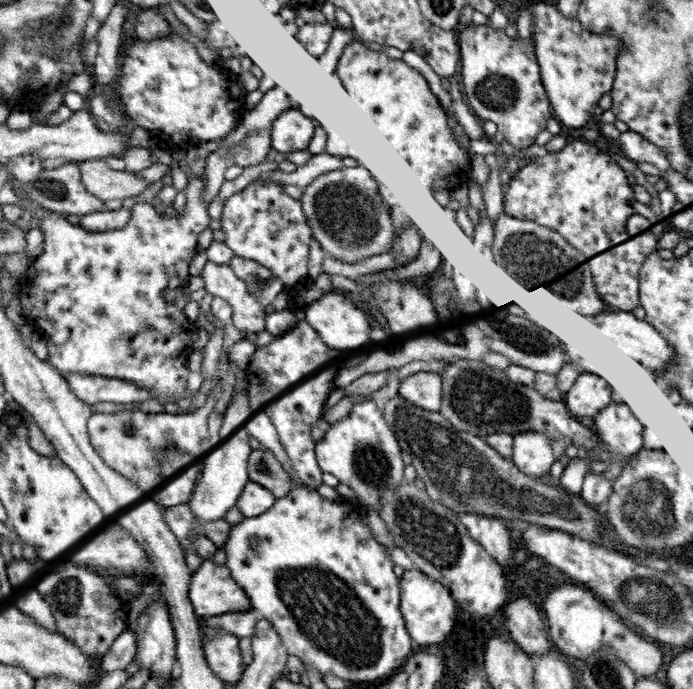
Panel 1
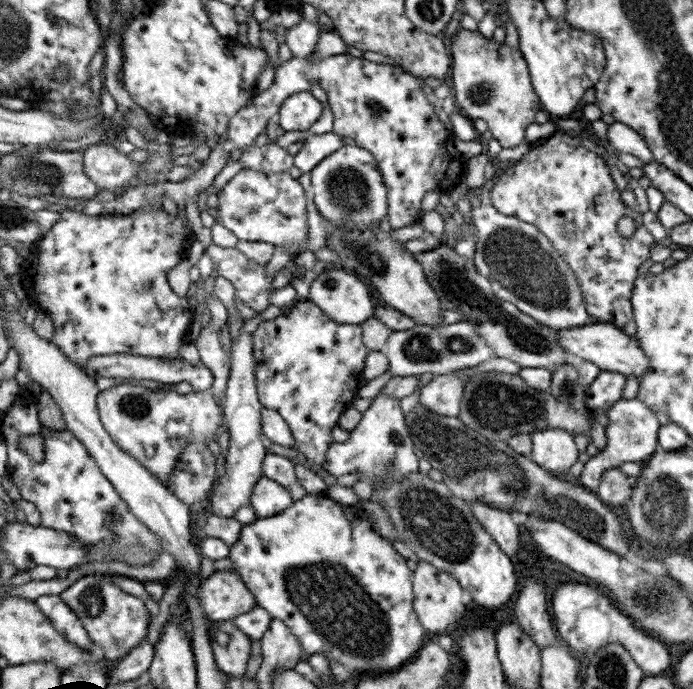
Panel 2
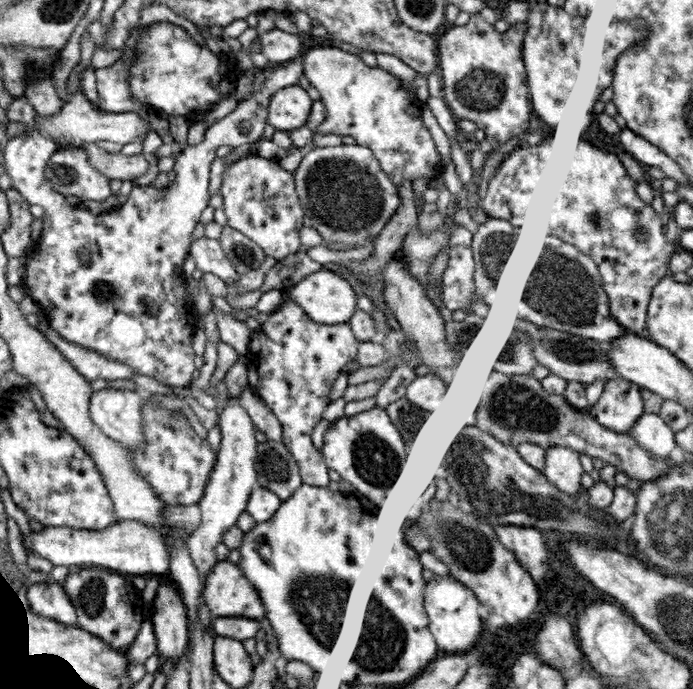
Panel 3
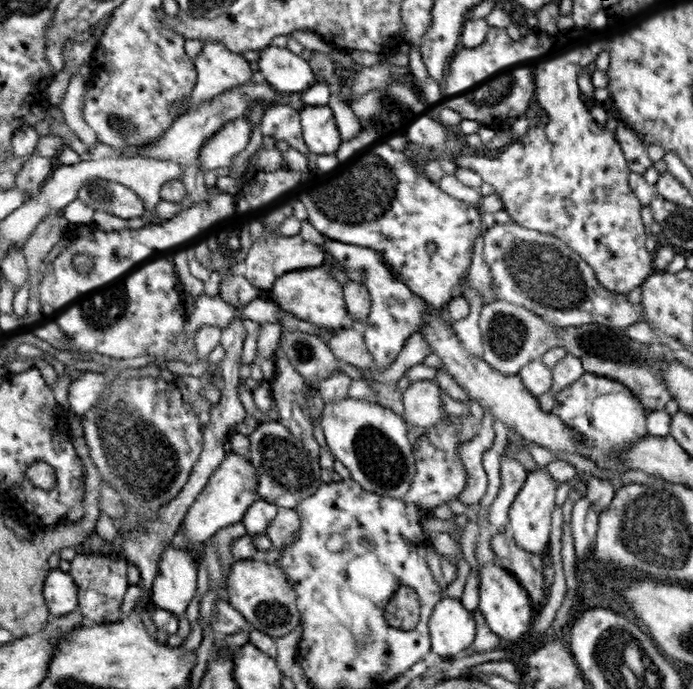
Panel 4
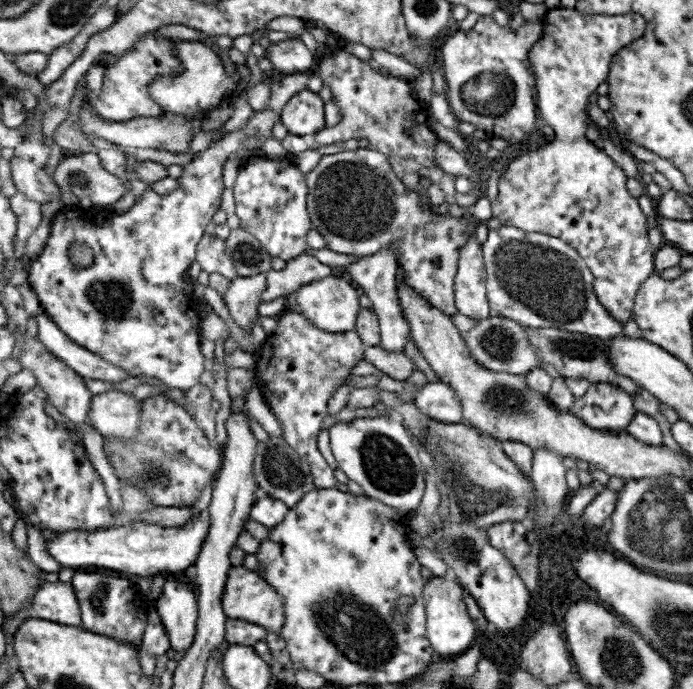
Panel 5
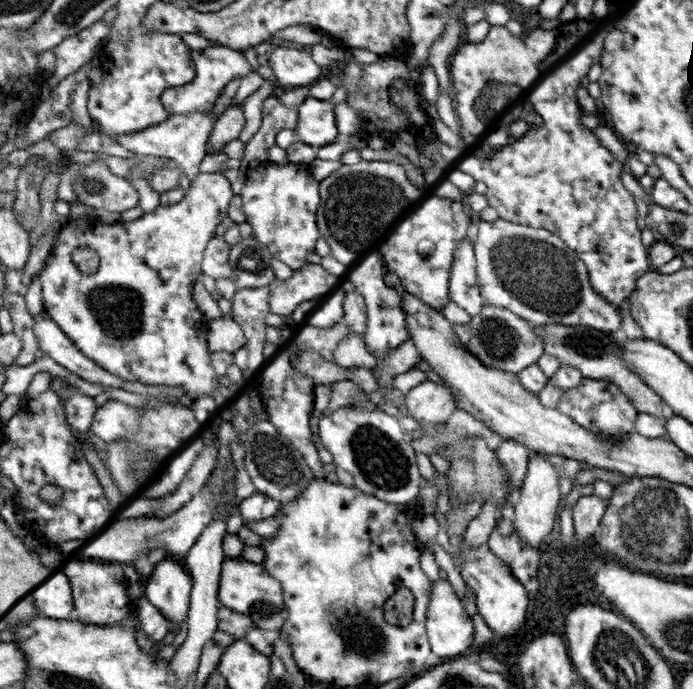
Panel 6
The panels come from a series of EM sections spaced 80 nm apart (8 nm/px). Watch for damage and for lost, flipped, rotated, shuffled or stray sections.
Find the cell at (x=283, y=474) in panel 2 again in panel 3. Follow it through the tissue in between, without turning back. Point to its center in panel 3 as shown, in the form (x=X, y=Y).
(x=276, y=469)

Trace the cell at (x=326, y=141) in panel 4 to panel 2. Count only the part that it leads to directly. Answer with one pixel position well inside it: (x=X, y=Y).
(x=298, y=113)

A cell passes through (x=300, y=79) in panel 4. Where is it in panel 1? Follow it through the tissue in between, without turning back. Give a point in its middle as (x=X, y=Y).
(x=315, y=37)

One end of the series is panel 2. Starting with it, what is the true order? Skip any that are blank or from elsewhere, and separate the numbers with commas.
2, 1, 3, 5, 6, 4

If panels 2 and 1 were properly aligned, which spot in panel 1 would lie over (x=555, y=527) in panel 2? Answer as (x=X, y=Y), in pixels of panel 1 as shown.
(x=540, y=525)

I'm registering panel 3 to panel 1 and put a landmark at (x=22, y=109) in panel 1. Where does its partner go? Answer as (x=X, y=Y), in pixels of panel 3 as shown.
(x=23, y=93)

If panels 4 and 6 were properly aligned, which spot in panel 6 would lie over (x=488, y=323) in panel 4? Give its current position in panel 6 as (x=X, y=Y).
(x=485, y=327)

